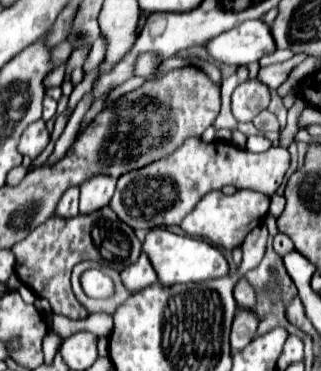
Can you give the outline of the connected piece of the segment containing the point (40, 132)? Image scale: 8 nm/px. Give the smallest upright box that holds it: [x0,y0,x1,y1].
[18,120,50,160]

